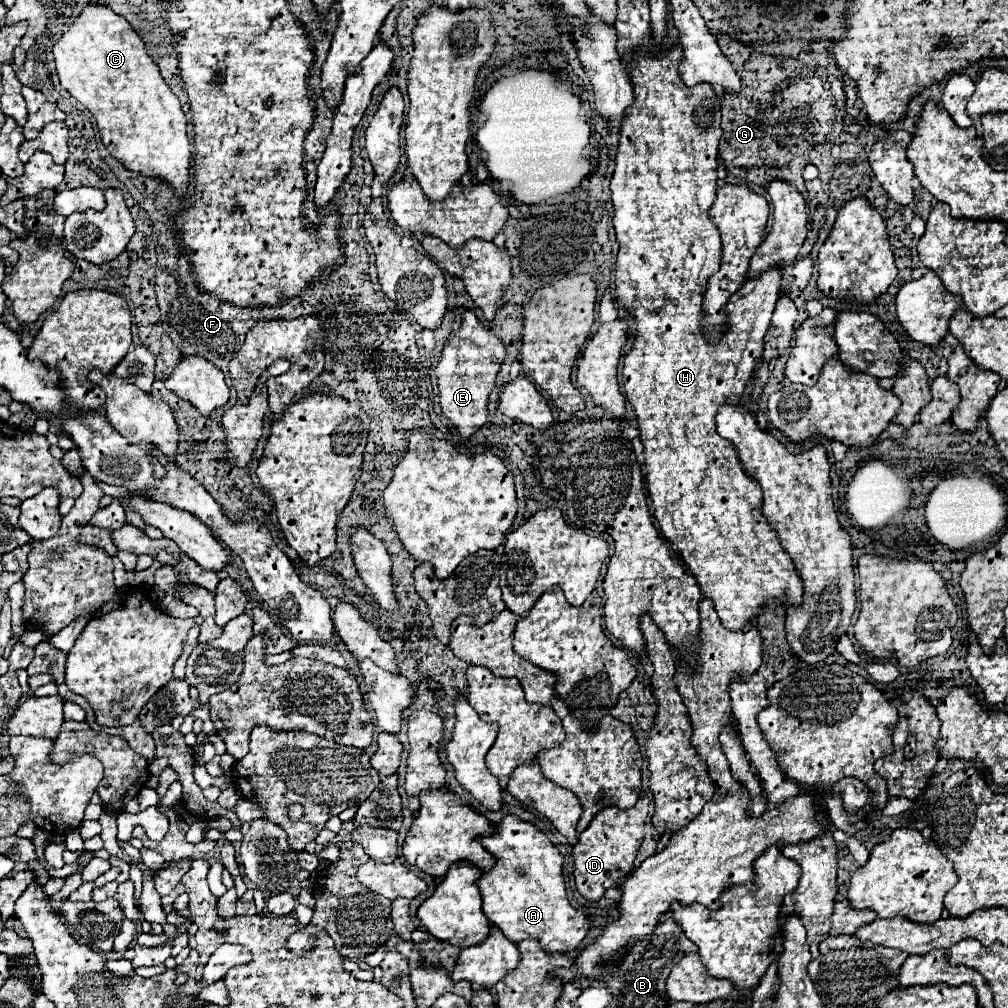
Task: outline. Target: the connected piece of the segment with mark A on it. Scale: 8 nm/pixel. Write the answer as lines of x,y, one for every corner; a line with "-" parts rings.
506,815
492,837
482,837
480,843
496,857
492,871
478,879
482,893
482,911
512,943
524,939
540,941
546,953
570,953
578,949
586,937
588,917
576,911
568,897
562,877
562,853
550,839
532,823

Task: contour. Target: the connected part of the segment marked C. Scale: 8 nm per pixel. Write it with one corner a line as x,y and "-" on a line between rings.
102,3
88,5
76,23
70,25
68,33
64,33
54,45
54,61
60,85
94,115
108,153
126,169
152,179
162,179
174,189
176,197
184,197
190,183
190,141
186,135
186,117
180,109
178,97
164,83
158,67
146,53
144,41
136,35
130,23

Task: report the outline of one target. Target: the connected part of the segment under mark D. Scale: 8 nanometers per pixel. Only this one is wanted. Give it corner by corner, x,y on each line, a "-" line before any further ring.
638,799
632,809
622,811
620,807
602,809
582,831
574,847
574,879
576,889
588,901
598,901
606,889
618,885
634,869
634,857
644,839
644,825
648,819
648,799

